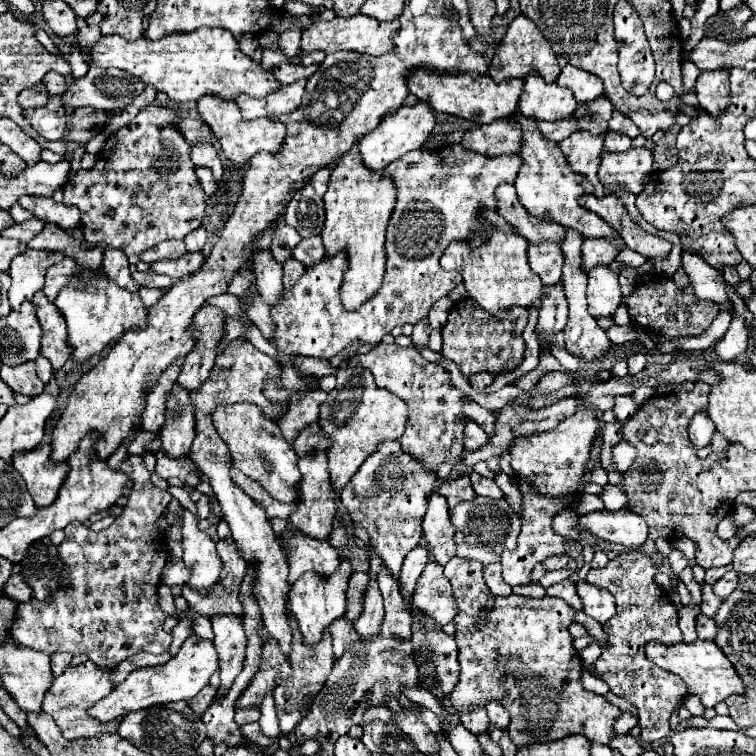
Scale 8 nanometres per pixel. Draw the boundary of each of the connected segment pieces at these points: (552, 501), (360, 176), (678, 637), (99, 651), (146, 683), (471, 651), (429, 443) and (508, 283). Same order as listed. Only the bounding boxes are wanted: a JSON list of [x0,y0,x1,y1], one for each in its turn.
[[500,401,598,587],[322,143,396,309],[586,551,688,743],[10,429,172,669],[88,635,218,723],[444,557,622,747],[350,345,468,467],[442,209,542,311]]

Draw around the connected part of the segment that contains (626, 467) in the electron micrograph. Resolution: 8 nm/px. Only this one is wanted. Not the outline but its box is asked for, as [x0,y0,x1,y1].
[614,440,636,471]

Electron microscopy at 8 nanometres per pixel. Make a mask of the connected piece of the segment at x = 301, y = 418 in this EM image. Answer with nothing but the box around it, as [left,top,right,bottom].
[278,389,328,441]

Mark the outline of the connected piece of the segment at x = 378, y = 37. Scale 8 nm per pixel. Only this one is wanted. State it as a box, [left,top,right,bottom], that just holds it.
[302,13,398,55]

